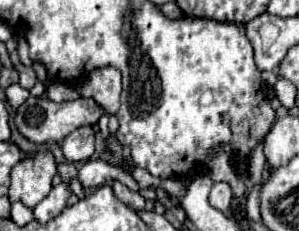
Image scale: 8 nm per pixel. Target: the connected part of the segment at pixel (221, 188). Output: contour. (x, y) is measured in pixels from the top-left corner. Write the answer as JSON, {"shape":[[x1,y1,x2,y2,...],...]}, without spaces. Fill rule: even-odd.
{"shape":[[214,183,210,191,210,205,216,209,222,209,224,213,228,211,228,205,232,201,232,189,228,183]]}

